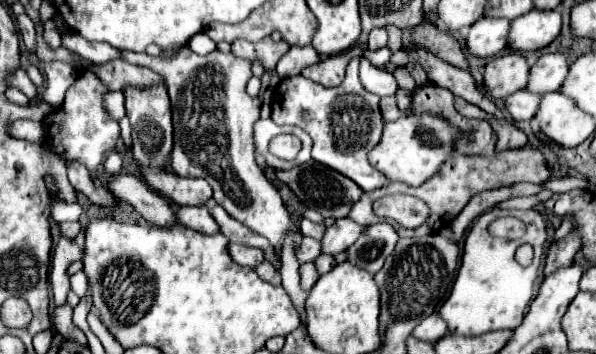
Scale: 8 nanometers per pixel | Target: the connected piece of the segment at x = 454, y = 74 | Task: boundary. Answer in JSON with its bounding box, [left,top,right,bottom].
[392,49,498,115]

